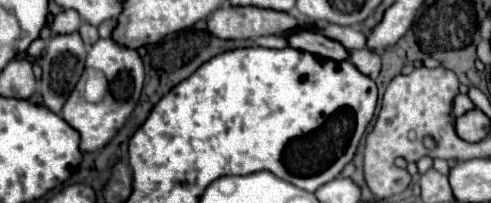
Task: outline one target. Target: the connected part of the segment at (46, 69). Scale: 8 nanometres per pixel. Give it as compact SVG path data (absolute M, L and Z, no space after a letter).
M79 32L55 34L51 36L45 52L47 54L41 60L43 78L39 82L39 92L43 96L43 104L59 114L63 102L83 74L85 44Z

